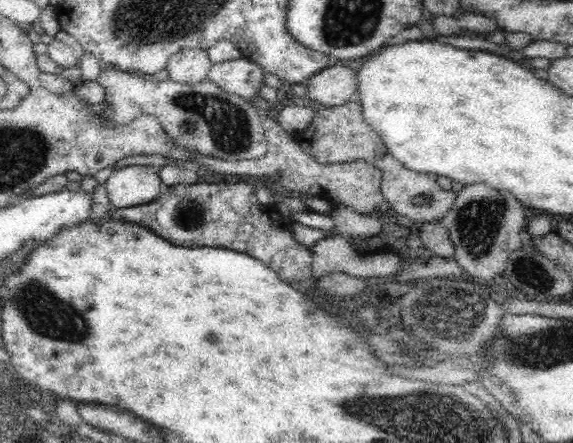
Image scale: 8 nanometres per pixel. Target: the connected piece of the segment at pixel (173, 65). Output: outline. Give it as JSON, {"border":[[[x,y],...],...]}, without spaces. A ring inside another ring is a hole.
{"border":[[[180,51],[169,58],[165,70],[175,83],[196,85],[207,79],[210,67],[207,51]]]}

